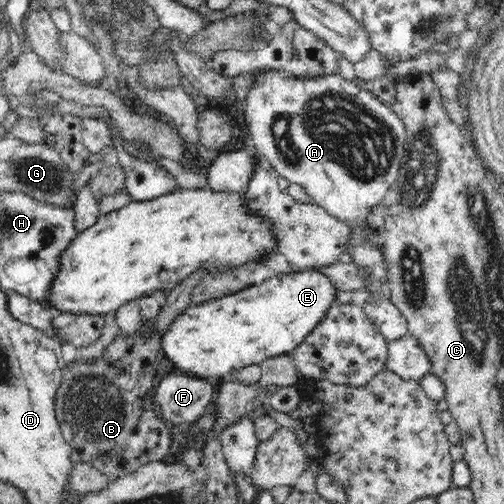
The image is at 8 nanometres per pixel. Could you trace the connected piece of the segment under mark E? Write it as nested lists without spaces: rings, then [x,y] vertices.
[[[321,268],[278,272],[261,284],[252,283],[238,292],[208,299],[199,305],[190,305],[160,338],[161,348],[174,362],[175,368],[198,376],[223,380],[234,368],[238,370],[250,364],[258,364],[272,356],[290,355],[327,318],[331,308],[338,304],[339,292],[337,284]]]

